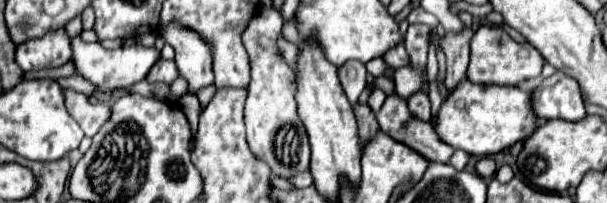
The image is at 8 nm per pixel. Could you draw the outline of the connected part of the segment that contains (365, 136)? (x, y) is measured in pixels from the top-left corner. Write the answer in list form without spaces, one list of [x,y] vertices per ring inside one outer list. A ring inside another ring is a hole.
[[[360,102],[354,104],[354,114],[356,114],[356,120],[358,120],[358,136],[360,136],[360,142],[366,144],[378,132],[376,114],[370,110],[368,104],[360,104]]]

